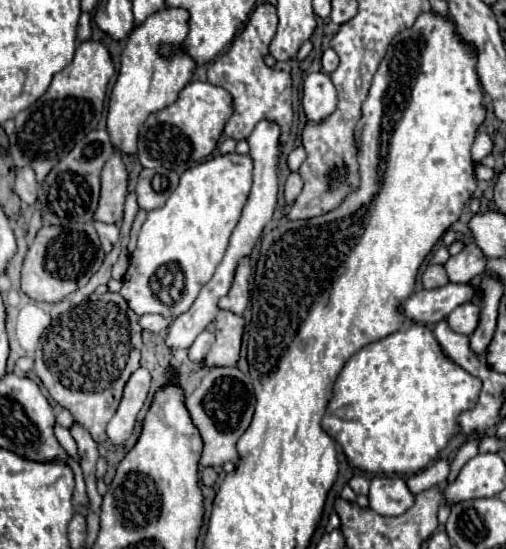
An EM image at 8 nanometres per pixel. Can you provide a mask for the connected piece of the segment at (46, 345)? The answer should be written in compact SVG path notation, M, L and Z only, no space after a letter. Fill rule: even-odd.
M93 293L93 295L87 297L85 303L79 303L77 307L71 307L69 311L65 311L65 313L61 313L61 315L53 317L51 327L45 331L45 337L39 341L39 347L37 347L35 373L37 373L37 377L41 379L41 383L45 385L45 389L49 391L49 395L53 397L53 401L55 401L59 407L67 409L67 411L75 417L75 423L79 423L83 429L89 431L89 435L95 439L95 443L105 443L105 441L107 441L105 427L107 427L109 419L113 417L113 413L117 411L117 407L119 407L119 401L121 401L121 397L123 397L123 387L125 387L127 379L129 379L131 373L139 367L139 351L141 351L141 327L139 327L139 317L129 309L129 305L125 303L125 299L123 299L119 293L103 293L103 295Z

